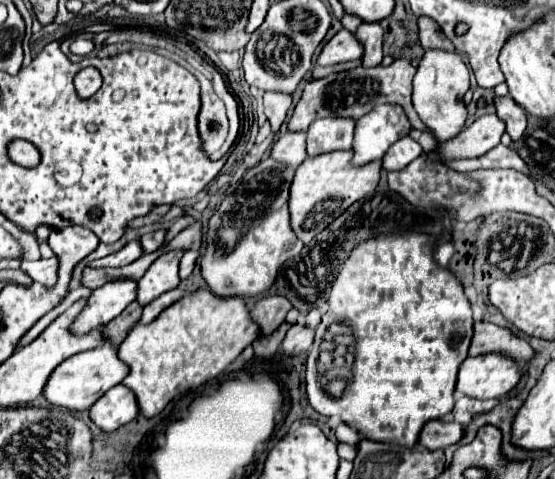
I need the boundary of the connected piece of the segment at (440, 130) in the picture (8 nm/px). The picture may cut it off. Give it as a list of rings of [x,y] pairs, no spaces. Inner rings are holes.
[[[430,48],[424,52],[424,58],[420,60],[418,72],[414,76],[412,104],[422,122],[434,132],[438,142],[454,138],[464,128],[466,120],[464,94],[468,92],[468,88],[470,88],[470,68],[458,52],[446,52],[438,48]]]

